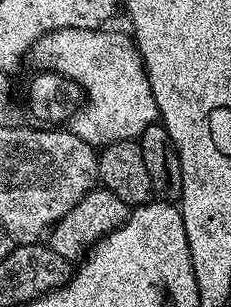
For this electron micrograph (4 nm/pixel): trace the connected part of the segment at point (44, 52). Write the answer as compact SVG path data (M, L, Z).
M61 28L38 39L32 49L32 57L42 70L59 72L82 88L84 103L68 121L68 131L84 142L95 146L105 146L121 140L138 140L149 124L158 120L158 107L152 98L150 83L146 77L146 67L142 65L142 55L133 39L122 32L106 32L89 28Z

